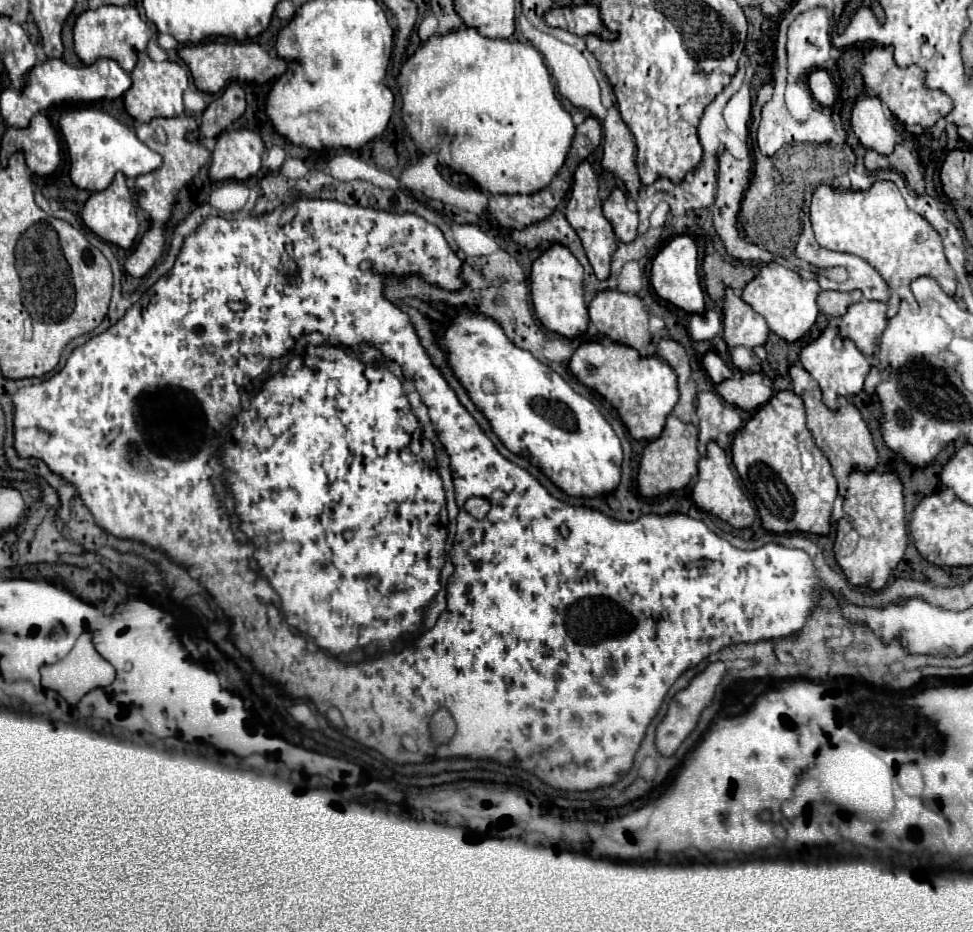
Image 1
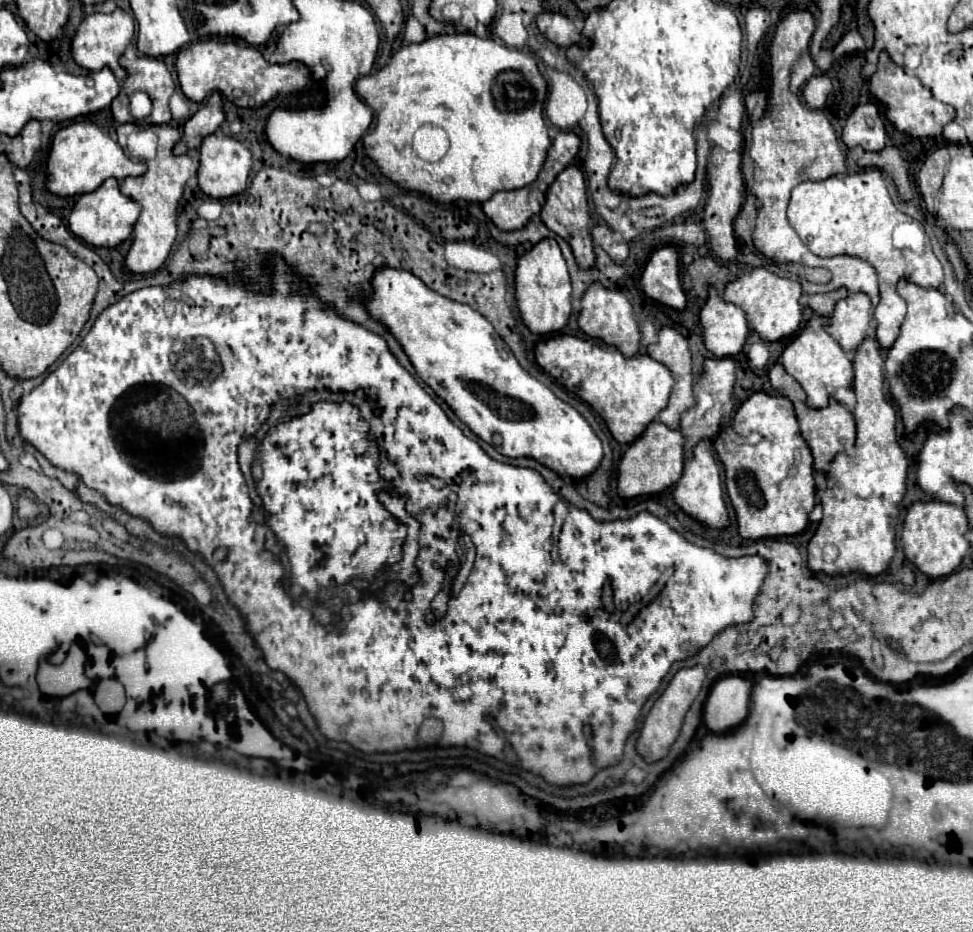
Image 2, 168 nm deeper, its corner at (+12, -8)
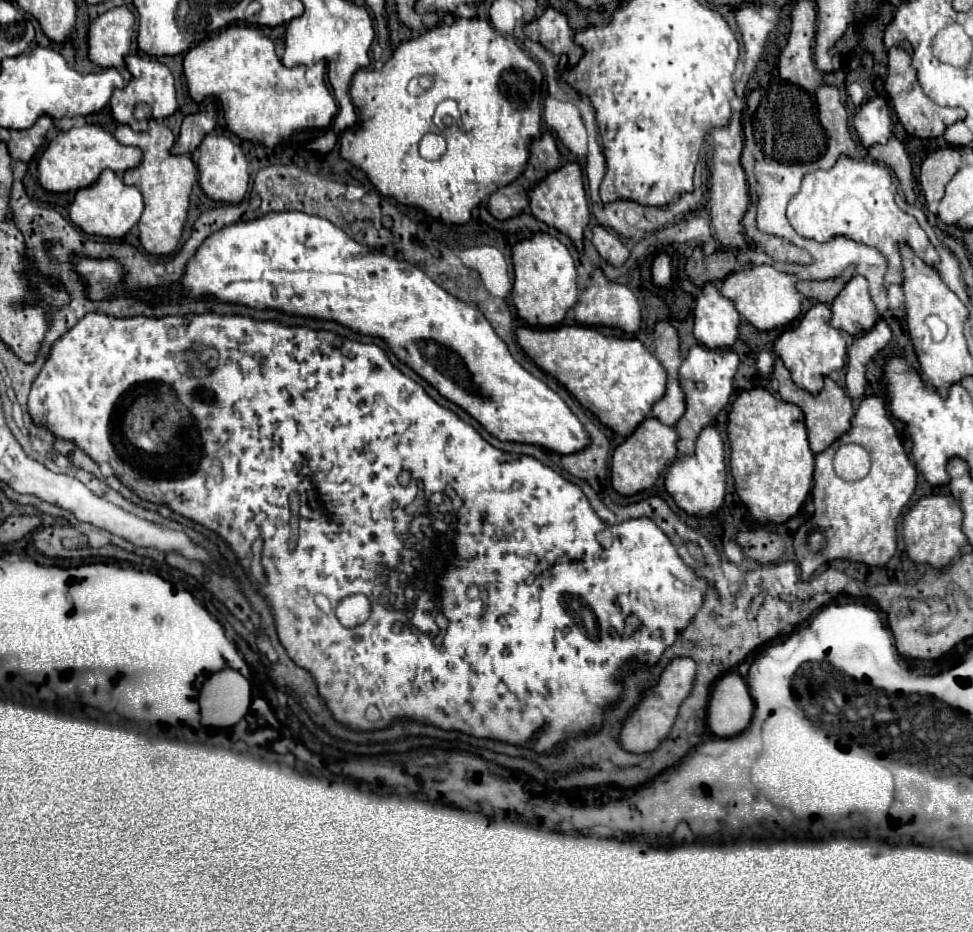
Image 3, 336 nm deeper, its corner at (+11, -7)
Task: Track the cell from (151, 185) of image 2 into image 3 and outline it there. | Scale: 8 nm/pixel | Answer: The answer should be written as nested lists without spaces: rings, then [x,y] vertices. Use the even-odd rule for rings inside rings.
[[[149,119],[149,129],[143,133],[135,133],[129,125],[119,125],[115,129],[115,139],[119,139],[123,145],[137,145],[143,151],[143,161],[135,169],[127,169],[123,173],[123,181],[127,185],[137,185],[143,193],[145,211],[139,219],[141,245],[151,255],[169,255],[177,249],[183,225],[187,221],[189,195],[197,179],[197,167],[187,155],[171,155],[175,137],[169,127],[155,119]]]

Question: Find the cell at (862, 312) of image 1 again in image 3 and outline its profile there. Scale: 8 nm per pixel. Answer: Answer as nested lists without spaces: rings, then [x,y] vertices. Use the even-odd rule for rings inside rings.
[[[855,275],[831,303],[831,325],[857,337],[877,323],[877,309],[869,297],[867,279]]]

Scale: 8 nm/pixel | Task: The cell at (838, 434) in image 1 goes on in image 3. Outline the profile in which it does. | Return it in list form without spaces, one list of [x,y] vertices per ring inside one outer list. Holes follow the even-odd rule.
[[[775,361],[775,369],[773,369],[775,379],[779,381],[779,395],[783,401],[791,401],[795,405],[799,405],[805,413],[805,423],[807,423],[807,431],[809,431],[809,445],[813,453],[821,453],[825,451],[829,445],[833,445],[849,427],[851,427],[851,417],[855,415],[851,399],[845,395],[845,391],[829,377],[825,377],[825,385],[817,395],[807,393],[805,389],[797,387],[795,381],[791,379],[789,369],[783,365],[783,361]]]

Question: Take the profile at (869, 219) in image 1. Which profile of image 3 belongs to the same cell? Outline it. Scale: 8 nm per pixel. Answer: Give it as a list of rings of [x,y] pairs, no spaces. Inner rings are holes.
[[[843,155],[833,169],[809,173],[803,179],[801,191],[789,201],[787,219],[799,235],[815,241],[829,241],[833,235],[847,235],[857,243],[879,249],[889,263],[885,285],[901,283],[897,243],[907,243],[927,265],[935,265],[939,261],[937,249],[929,243],[927,233],[919,227],[917,219],[897,207],[891,171],[887,167],[879,167],[875,161]]]

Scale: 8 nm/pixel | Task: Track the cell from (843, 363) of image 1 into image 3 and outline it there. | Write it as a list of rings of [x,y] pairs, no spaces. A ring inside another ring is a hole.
[[[817,303],[803,315],[803,319],[797,323],[797,327],[783,331],[775,339],[773,351],[785,363],[785,367],[791,371],[793,381],[801,389],[805,389],[809,393],[819,393],[823,387],[823,377],[835,369],[845,367],[847,343],[845,343],[841,331],[831,325],[831,309],[823,303]]]

